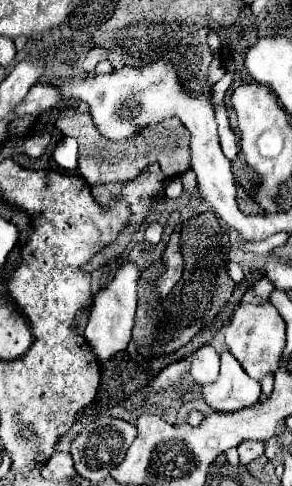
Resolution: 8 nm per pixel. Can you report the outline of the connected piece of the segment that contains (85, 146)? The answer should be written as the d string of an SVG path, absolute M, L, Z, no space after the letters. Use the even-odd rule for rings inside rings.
M64 114L56 120L56 128L64 136L72 136L78 140L78 173L94 184L110 184L110 182L126 182L140 174L148 164L158 162L166 176L178 176L190 168L190 134L182 126L182 122L174 116L168 122L152 124L152 128L142 128L136 136L124 142L112 142L100 134L96 124L92 122L92 114Z

